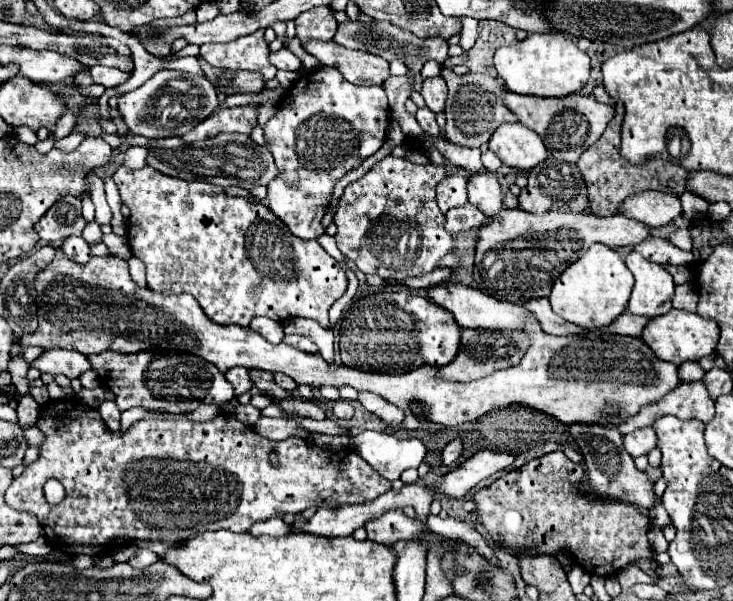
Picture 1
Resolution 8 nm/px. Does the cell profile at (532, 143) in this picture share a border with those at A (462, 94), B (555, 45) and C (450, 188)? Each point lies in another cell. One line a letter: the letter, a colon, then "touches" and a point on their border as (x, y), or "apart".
A: touches (498, 126)
B: apart
C: apart

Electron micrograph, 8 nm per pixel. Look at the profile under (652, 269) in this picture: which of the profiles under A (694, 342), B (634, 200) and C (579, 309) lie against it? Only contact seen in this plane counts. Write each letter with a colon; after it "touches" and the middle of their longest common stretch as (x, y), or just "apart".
A: touches (660, 315)
B: apart
C: touches (633, 282)

